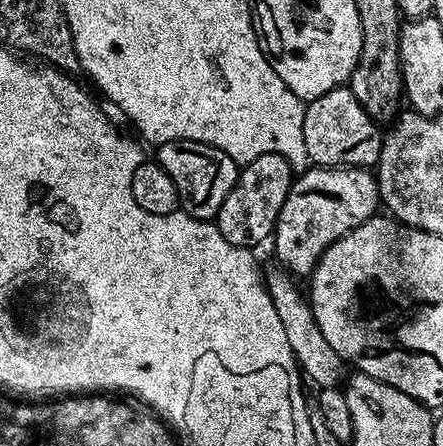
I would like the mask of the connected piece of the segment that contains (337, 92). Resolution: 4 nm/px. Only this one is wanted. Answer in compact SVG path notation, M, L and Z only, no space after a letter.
M349 86L333 87L328 93L309 100L304 113L305 158L320 167L373 168L382 152L383 136L366 110L356 101Z

